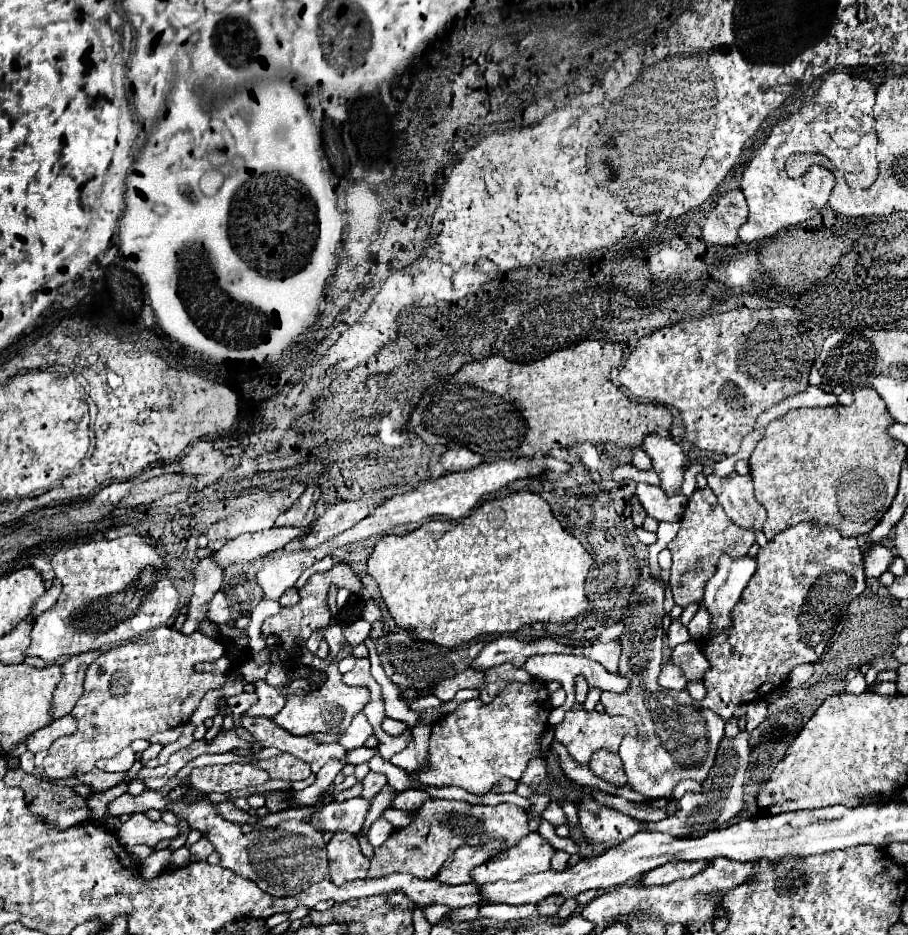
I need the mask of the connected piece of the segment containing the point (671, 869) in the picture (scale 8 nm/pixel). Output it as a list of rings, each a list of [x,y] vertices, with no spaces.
[[[684,861],[684,863],[666,863],[664,867],[656,867],[652,871],[648,871],[642,879],[642,885],[652,887],[652,885],[668,885],[672,881],[678,879],[688,879],[698,875],[700,871],[704,871],[708,863],[700,863],[700,861]]]

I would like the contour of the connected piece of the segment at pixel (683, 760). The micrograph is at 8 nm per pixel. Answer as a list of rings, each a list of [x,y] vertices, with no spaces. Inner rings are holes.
[[[642,575],[638,579],[628,607],[624,607],[624,631],[618,637],[622,645],[622,655],[618,663],[620,677],[630,681],[628,691],[624,693],[602,693],[602,705],[608,715],[628,717],[636,723],[638,735],[624,737],[620,745],[620,757],[628,775],[628,785],[642,795],[662,799],[670,797],[672,789],[680,779],[694,779],[702,783],[716,757],[718,743],[724,737],[724,719],[714,711],[708,711],[700,705],[686,711],[690,705],[696,705],[686,691],[682,695],[662,695],[664,689],[658,685],[658,675],[662,669],[662,647],[664,647],[664,583],[660,577]],[[678,699],[678,701],[674,701]],[[698,709],[698,711],[696,711]]]

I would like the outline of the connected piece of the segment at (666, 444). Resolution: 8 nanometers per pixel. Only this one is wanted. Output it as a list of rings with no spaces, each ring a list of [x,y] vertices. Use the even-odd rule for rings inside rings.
[[[650,433],[650,435],[644,435],[642,449],[652,459],[652,469],[660,477],[664,493],[668,497],[676,495],[682,485],[682,477],[684,477],[682,467],[684,467],[686,455],[684,455],[682,447],[666,435]]]

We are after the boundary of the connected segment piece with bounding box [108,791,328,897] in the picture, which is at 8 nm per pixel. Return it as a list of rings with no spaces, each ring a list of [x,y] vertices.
[[[144,791],[138,797],[124,793],[108,805],[110,815],[116,817],[124,813],[144,813],[148,809],[172,811],[178,819],[184,819],[190,825],[190,829],[200,831],[214,845],[214,851],[220,855],[220,865],[224,869],[230,869],[246,879],[254,879],[256,885],[268,895],[294,895],[304,891],[312,883],[324,879],[328,863],[326,841],[322,833],[306,821],[284,821],[278,827],[262,827],[262,831],[254,829],[250,833],[242,833],[240,825],[226,821],[204,793],[200,793],[194,801],[188,801],[186,795],[178,799],[168,799],[160,791]]]

